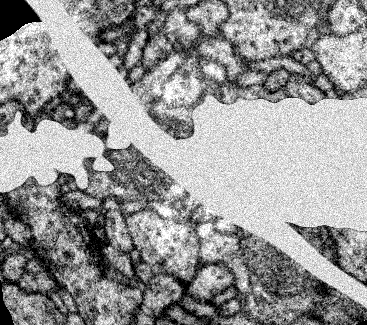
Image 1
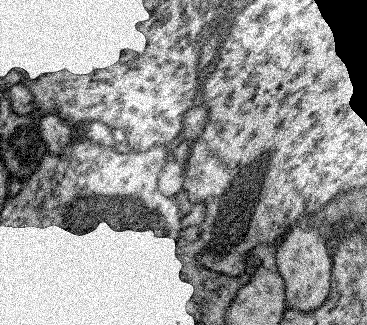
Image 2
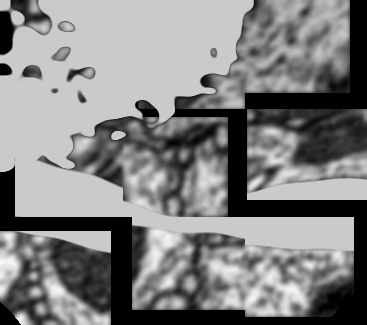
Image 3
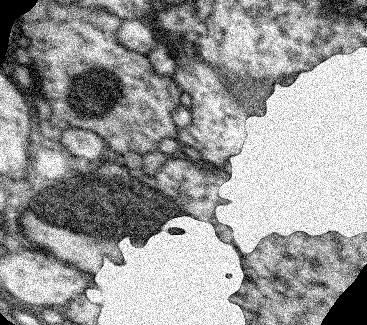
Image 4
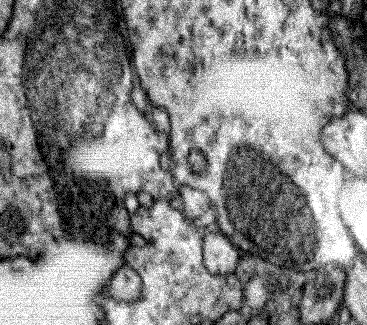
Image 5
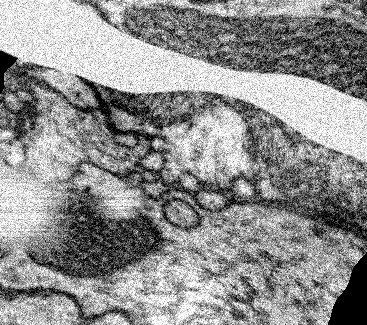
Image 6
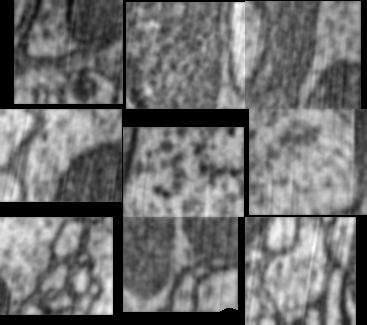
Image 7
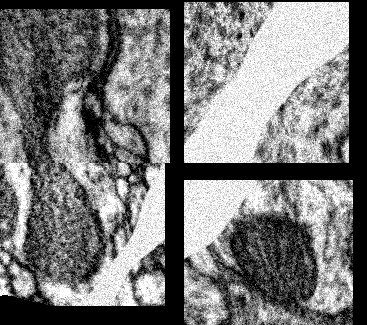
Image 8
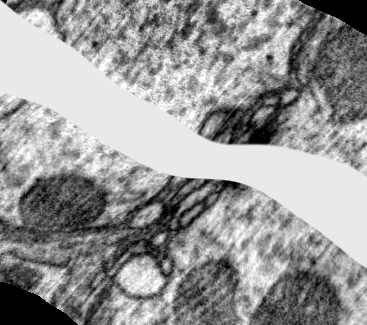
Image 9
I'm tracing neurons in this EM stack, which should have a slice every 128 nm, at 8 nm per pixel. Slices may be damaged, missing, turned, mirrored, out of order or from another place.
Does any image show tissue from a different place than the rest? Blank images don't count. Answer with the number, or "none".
1

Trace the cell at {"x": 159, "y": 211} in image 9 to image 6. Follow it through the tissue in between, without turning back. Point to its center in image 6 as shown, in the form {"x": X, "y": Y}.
{"x": 92, "y": 180}

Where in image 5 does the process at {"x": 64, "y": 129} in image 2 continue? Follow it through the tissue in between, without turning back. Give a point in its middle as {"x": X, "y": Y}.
{"x": 127, "y": 288}

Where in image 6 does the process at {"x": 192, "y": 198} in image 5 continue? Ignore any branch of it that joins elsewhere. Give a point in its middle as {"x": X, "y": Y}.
{"x": 156, "y": 188}

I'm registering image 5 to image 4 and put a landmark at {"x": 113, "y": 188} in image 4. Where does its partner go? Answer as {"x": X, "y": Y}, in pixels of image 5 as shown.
{"x": 246, "y": 216}

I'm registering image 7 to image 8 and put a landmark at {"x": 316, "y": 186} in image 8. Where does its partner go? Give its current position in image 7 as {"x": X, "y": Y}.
{"x": 52, "y": 138}

